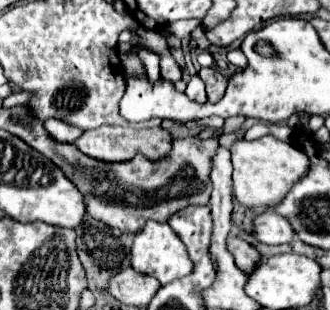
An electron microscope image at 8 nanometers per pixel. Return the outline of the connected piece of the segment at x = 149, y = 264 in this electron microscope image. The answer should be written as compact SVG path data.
M158 221L146 223L146 227L134 235L130 263L132 263L132 269L158 279L162 285L174 281L174 279L180 279L192 271L192 263L186 255L184 243L178 239L178 235L174 235L174 231L170 229L168 223L158 223Z

